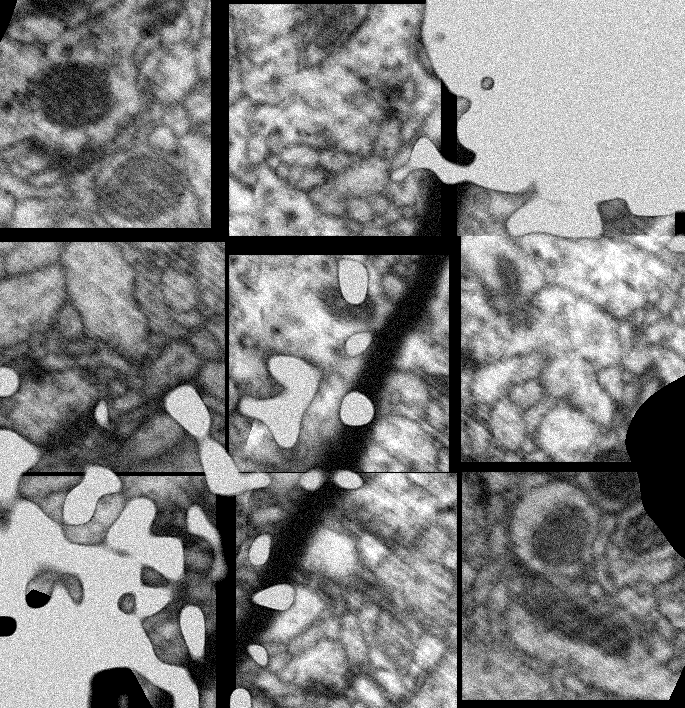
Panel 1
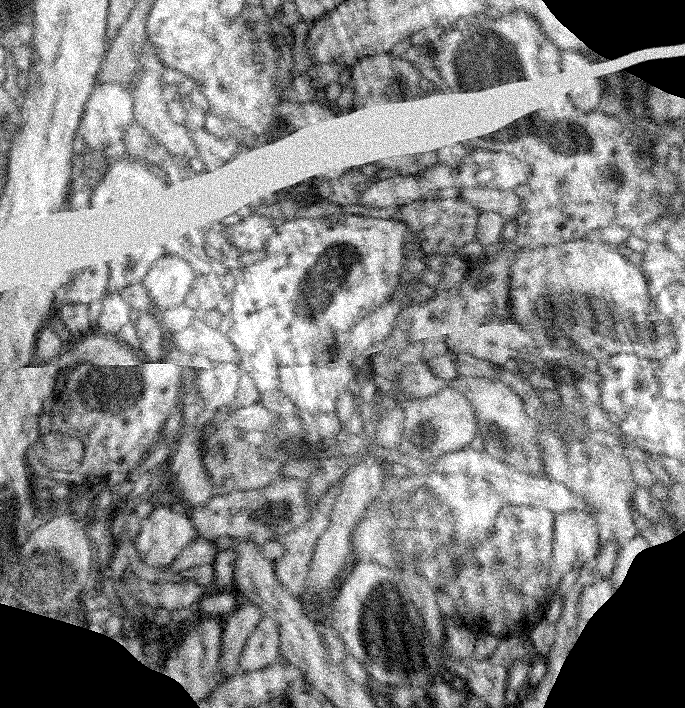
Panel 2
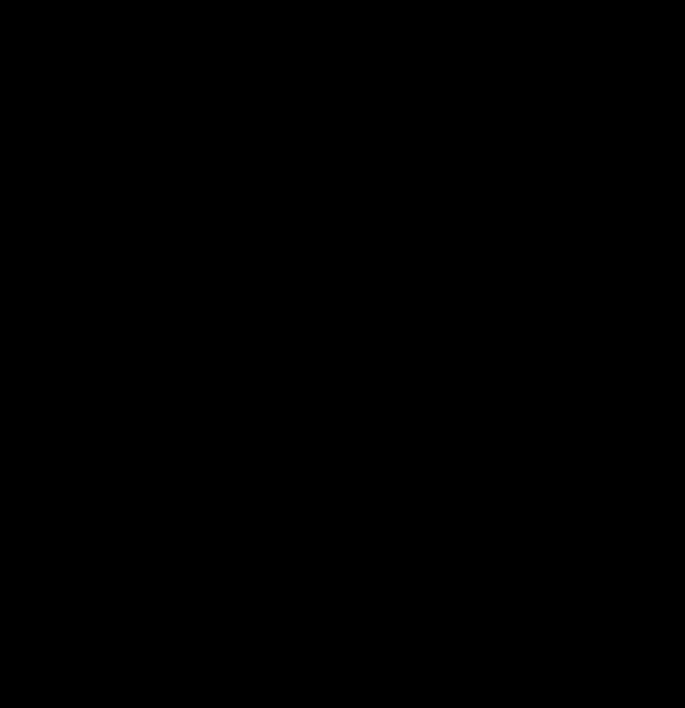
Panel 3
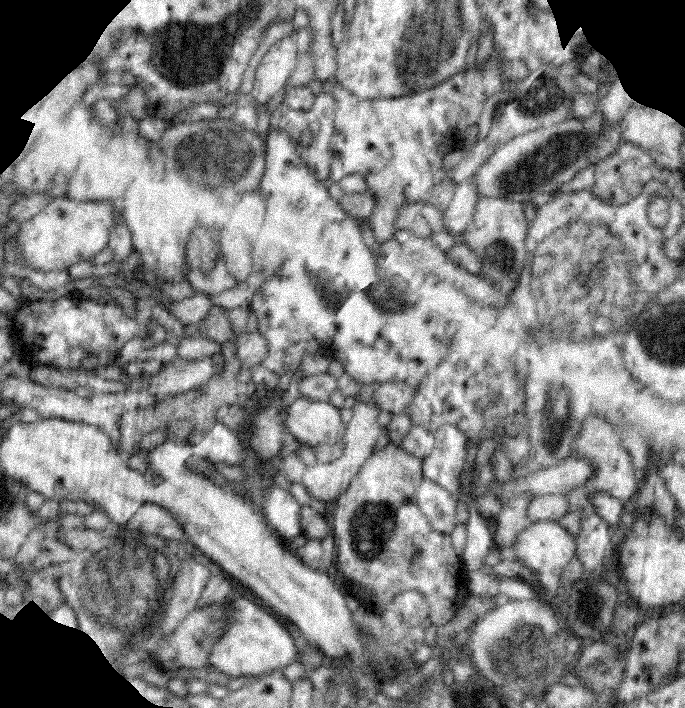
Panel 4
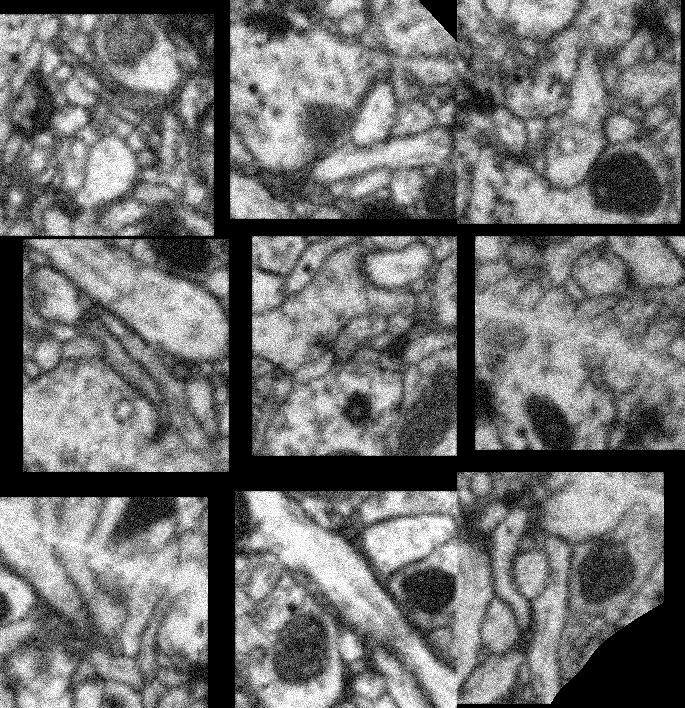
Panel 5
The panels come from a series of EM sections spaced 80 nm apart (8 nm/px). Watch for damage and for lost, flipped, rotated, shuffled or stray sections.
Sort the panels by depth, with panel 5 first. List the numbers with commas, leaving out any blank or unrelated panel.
5, 2, 4, 1

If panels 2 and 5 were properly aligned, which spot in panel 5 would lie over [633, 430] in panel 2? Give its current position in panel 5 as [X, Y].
[320, 385]

